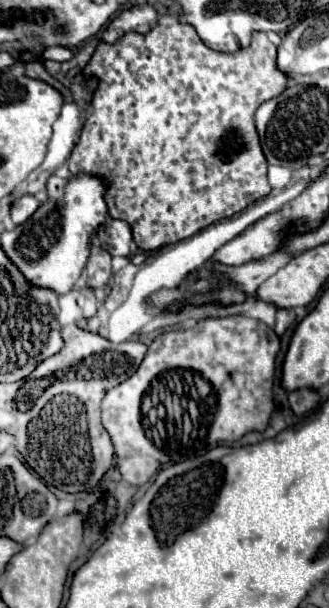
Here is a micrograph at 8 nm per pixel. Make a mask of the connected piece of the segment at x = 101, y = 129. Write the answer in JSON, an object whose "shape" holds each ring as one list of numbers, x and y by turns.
{"shape":[[159,17,157,27,145,35,127,33,125,37,121,37,113,45,99,43,93,57,89,59,89,63,83,69,83,75,87,79,97,77,99,83,97,83,97,89,89,101,87,119,83,123,79,143,75,145,75,149,69,157,71,173,73,175,95,173,107,181,109,187,107,187,105,199,109,205,109,215,113,219,127,221,133,231,133,241,143,251,159,251,165,245,171,245,175,241,181,241,181,239,195,235,197,231,201,231,203,227,207,227,219,219,227,219,227,217,233,217,235,213,241,213,245,207,249,207,251,203,269,195,269,191,271,191,271,187,267,183,267,161,265,161,261,145,259,145,253,115,261,103,281,95,285,89,287,75,277,69,275,61,277,61,277,45,273,45,265,33,253,33,251,45,245,49,239,49,237,53,217,53,217,51,209,49,207,45,203,45,203,41,195,33,195,29,191,25,181,23,177,17]]}

